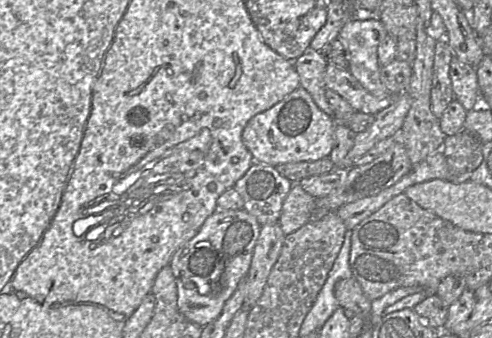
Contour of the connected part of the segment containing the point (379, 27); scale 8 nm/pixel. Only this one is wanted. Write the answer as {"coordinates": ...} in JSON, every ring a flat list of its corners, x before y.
{"coordinates":[[375,18,348,21,337,38,344,47,348,71,374,96,388,93,381,82,377,56,379,44,388,35,383,23]]}

